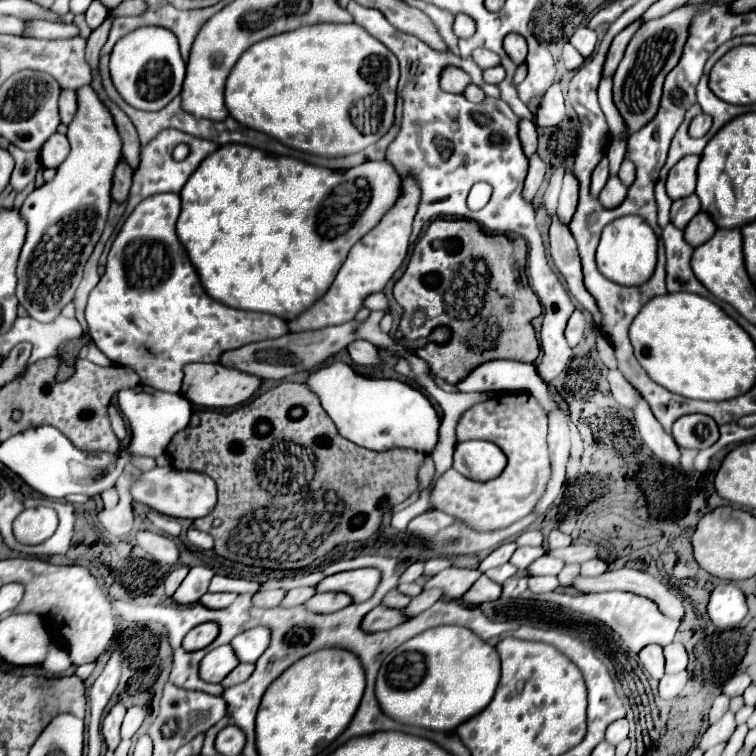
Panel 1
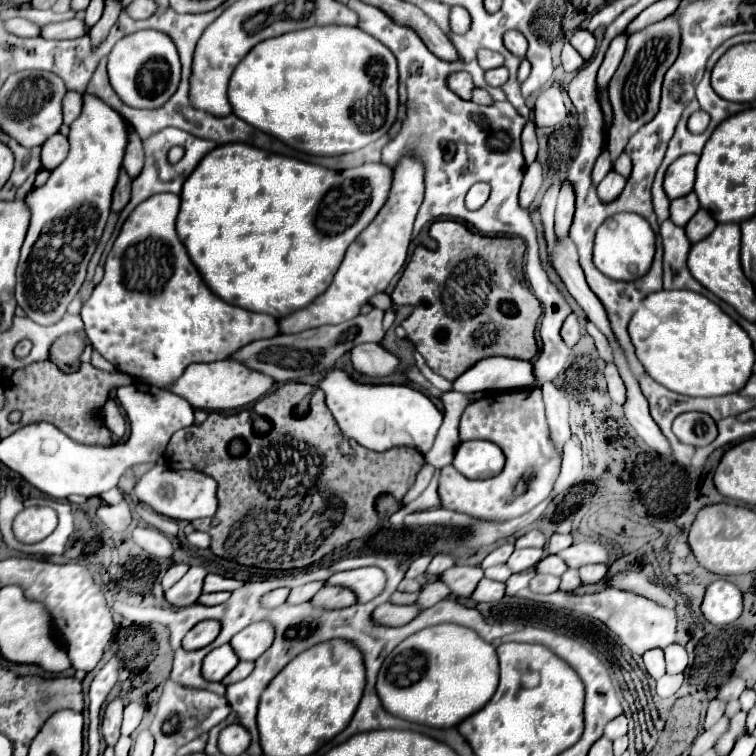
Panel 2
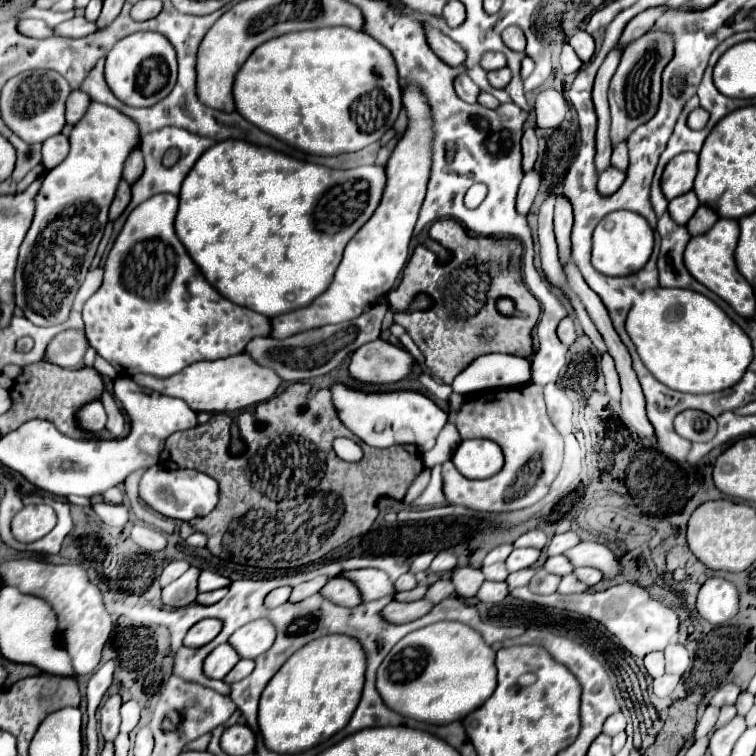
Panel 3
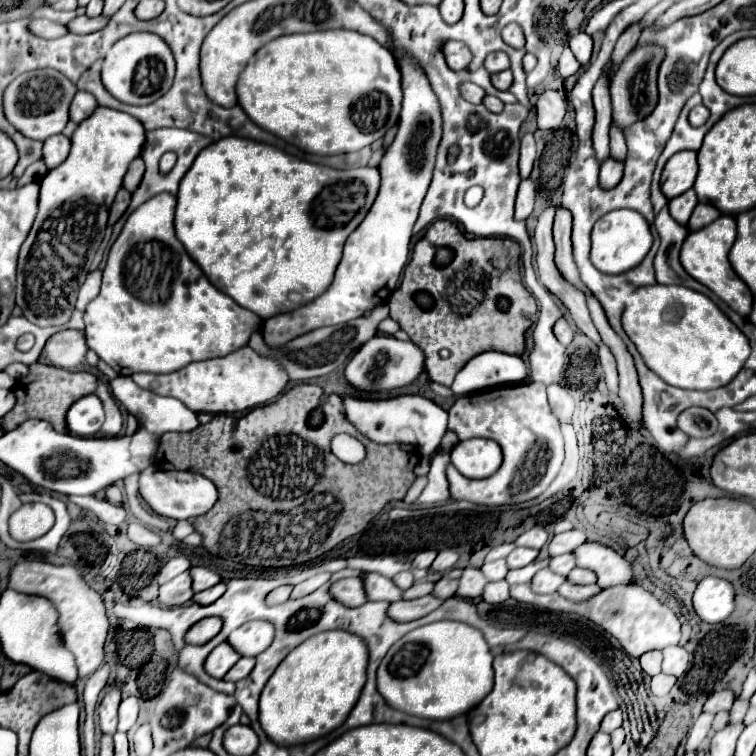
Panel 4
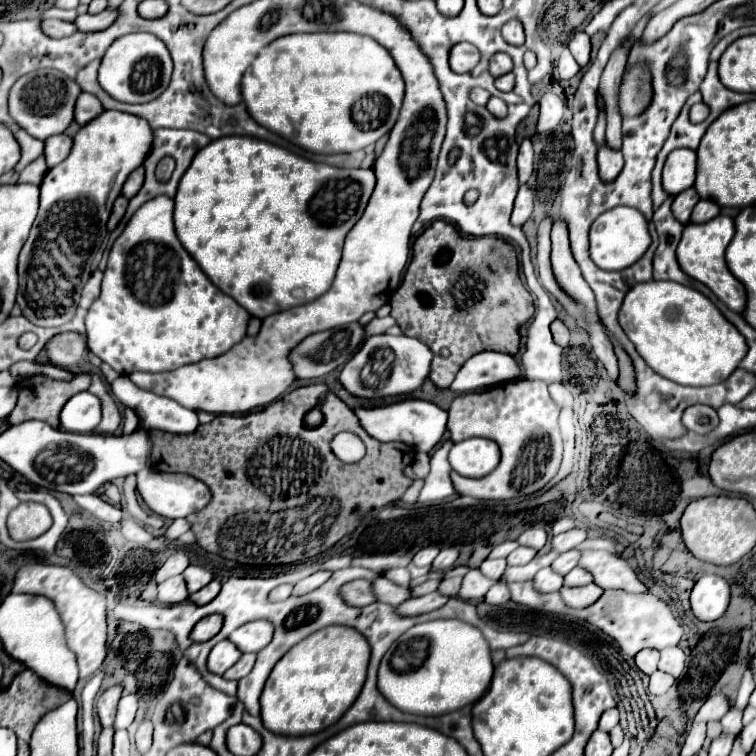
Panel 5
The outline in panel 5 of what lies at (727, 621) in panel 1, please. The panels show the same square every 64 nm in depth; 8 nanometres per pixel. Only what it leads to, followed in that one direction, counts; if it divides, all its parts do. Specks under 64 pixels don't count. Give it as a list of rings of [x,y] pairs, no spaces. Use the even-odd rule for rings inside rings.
[[[714,574],[702,576],[690,594],[690,606],[698,620],[712,622],[726,614],[730,604],[730,584]]]

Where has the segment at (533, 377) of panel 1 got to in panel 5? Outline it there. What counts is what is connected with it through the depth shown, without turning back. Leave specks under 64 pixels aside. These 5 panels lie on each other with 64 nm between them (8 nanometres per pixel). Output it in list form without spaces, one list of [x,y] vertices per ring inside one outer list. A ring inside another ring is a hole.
[[[488,350],[488,352],[474,354],[460,368],[450,390],[458,394],[474,392],[474,390],[496,386],[496,384],[512,382],[518,378],[522,378],[522,368],[514,356]]]

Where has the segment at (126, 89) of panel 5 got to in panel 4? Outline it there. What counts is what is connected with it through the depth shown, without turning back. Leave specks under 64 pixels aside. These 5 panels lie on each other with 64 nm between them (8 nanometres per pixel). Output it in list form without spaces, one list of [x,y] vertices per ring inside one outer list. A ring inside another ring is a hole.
[[[134,32],[118,40],[106,54],[102,66],[102,82],[106,90],[124,104],[146,106],[164,96],[174,82],[174,54],[170,46],[158,36],[148,32]]]

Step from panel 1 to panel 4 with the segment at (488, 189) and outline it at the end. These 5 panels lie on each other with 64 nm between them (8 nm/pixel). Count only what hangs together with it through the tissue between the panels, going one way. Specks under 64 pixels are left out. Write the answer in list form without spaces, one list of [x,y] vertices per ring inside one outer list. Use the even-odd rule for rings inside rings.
[[[472,186],[472,188],[466,192],[464,202],[466,202],[466,206],[476,206],[476,204],[482,200],[482,196],[484,196],[484,188],[482,188],[482,186]]]

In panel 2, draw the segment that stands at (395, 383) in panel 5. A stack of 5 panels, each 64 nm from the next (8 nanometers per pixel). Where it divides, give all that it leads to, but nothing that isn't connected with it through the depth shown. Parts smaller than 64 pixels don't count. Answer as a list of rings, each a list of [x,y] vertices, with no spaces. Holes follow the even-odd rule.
[[[358,344],[350,354],[354,368],[368,376],[388,376],[398,366],[398,358],[388,354],[380,344]]]

